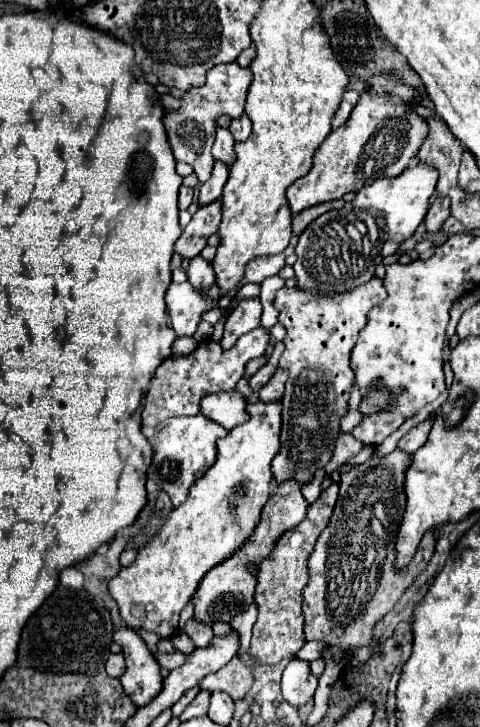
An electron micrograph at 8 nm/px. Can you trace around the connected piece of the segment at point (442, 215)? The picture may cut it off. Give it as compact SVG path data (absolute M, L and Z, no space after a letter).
M435 197L423 223L425 223L429 233L437 233L437 231L441 231L447 217L449 217L449 199L447 197Z

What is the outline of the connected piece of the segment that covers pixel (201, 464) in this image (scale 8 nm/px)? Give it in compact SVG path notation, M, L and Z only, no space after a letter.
M193 415L193 417L173 417L171 421L163 421L161 429L155 429L155 455L149 467L149 477L157 483L163 483L161 489L169 493L171 503L177 507L187 499L189 487L203 477L203 473L215 463L217 459L217 439L225 437L227 431L217 425L215 421Z

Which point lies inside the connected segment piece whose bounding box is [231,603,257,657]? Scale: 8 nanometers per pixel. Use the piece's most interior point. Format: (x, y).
(243, 623)

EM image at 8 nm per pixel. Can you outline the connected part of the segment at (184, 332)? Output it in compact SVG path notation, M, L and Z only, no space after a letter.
M189 281L171 283L165 293L165 301L177 337L193 337L201 321L201 313L209 307L217 307L219 297L221 293L217 285L213 285L211 291L203 293L195 291Z

